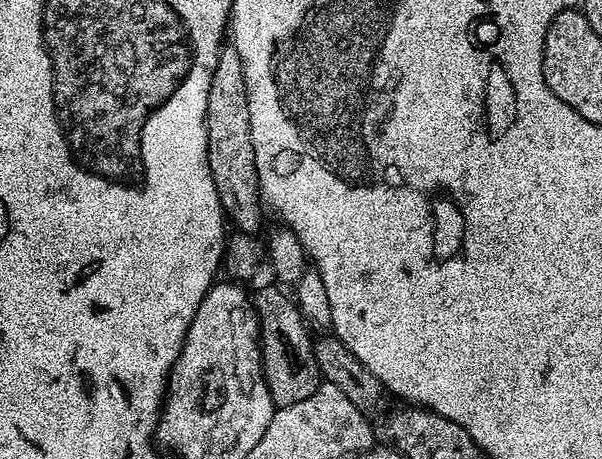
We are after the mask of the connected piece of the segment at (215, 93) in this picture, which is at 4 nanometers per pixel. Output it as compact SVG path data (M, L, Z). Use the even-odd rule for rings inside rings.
M231 43L224 44L223 51L219 54L215 78L209 87L207 158L209 171L213 171L213 183L217 183L217 195L230 224L235 224L240 234L255 235L263 225L265 202L259 191L259 176L253 151L245 67L241 55L237 55L234 44Z

